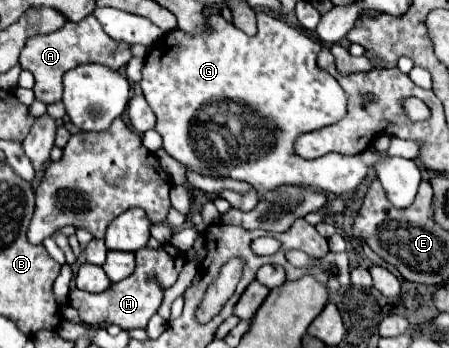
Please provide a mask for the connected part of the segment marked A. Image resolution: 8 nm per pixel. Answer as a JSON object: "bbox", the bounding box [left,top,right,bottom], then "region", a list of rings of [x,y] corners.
{"bbox":[19,16,131,104],"region":[[[87,16],[81,22],[65,22],[65,26],[59,28],[57,32],[39,34],[39,36],[29,38],[21,52],[19,62],[25,64],[25,68],[29,72],[33,72],[33,76],[35,76],[35,86],[33,86],[35,98],[45,104],[53,104],[53,102],[61,100],[61,92],[63,92],[61,78],[67,70],[73,70],[83,62],[85,64],[103,64],[111,70],[121,70],[129,62],[129,58],[131,58],[129,44],[119,44],[119,42],[111,40],[103,32],[101,24],[93,16]]]}

